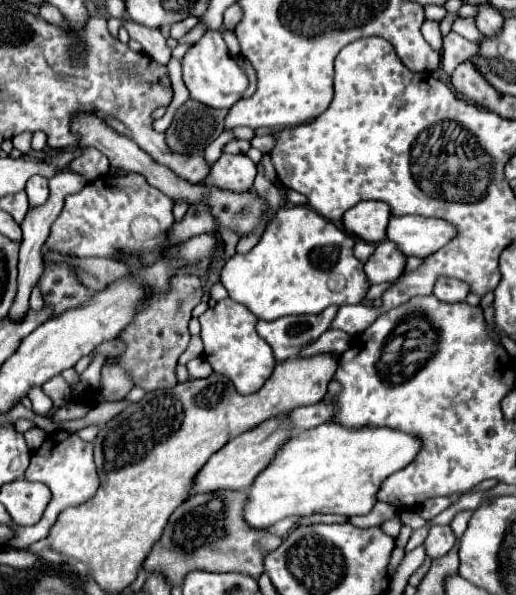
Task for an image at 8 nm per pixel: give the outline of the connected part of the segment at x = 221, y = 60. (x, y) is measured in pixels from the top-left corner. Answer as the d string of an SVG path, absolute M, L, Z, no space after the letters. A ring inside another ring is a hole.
M221 29L207 31L199 43L191 45L189 51L181 59L181 69L183 69L183 83L189 89L191 99L195 99L203 105L215 107L215 109L233 107L241 99L243 91L249 85L245 71L229 55L229 49L227 49L227 43L223 41Z

